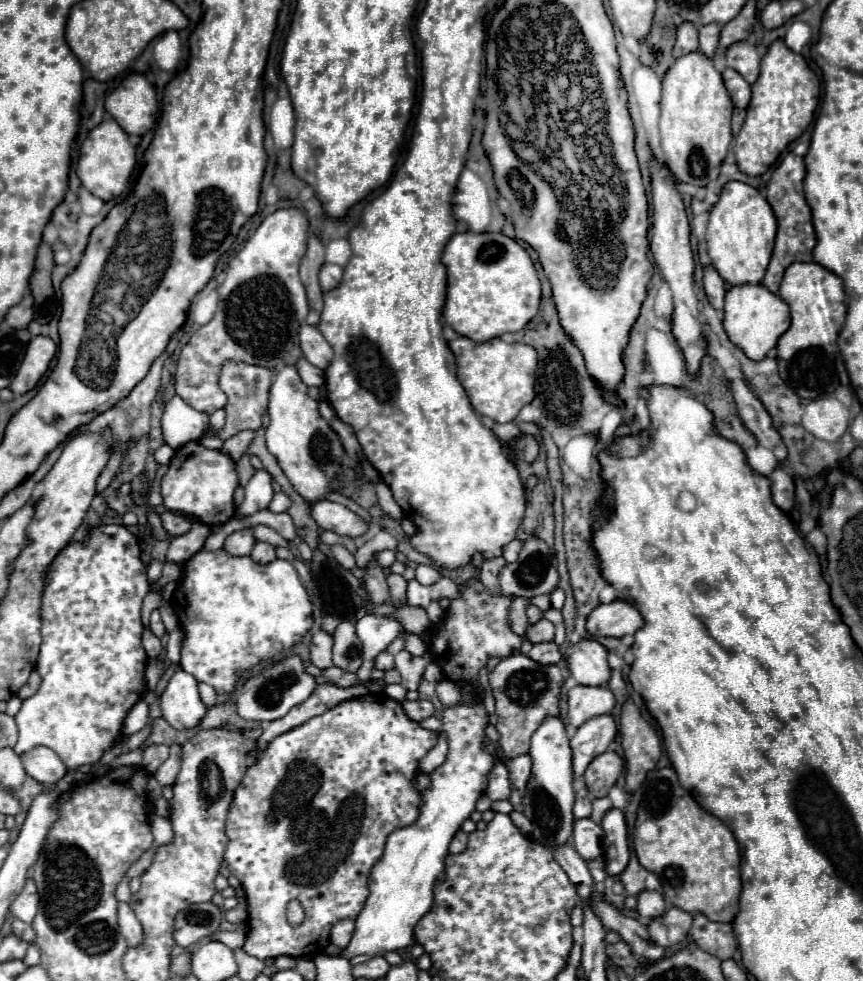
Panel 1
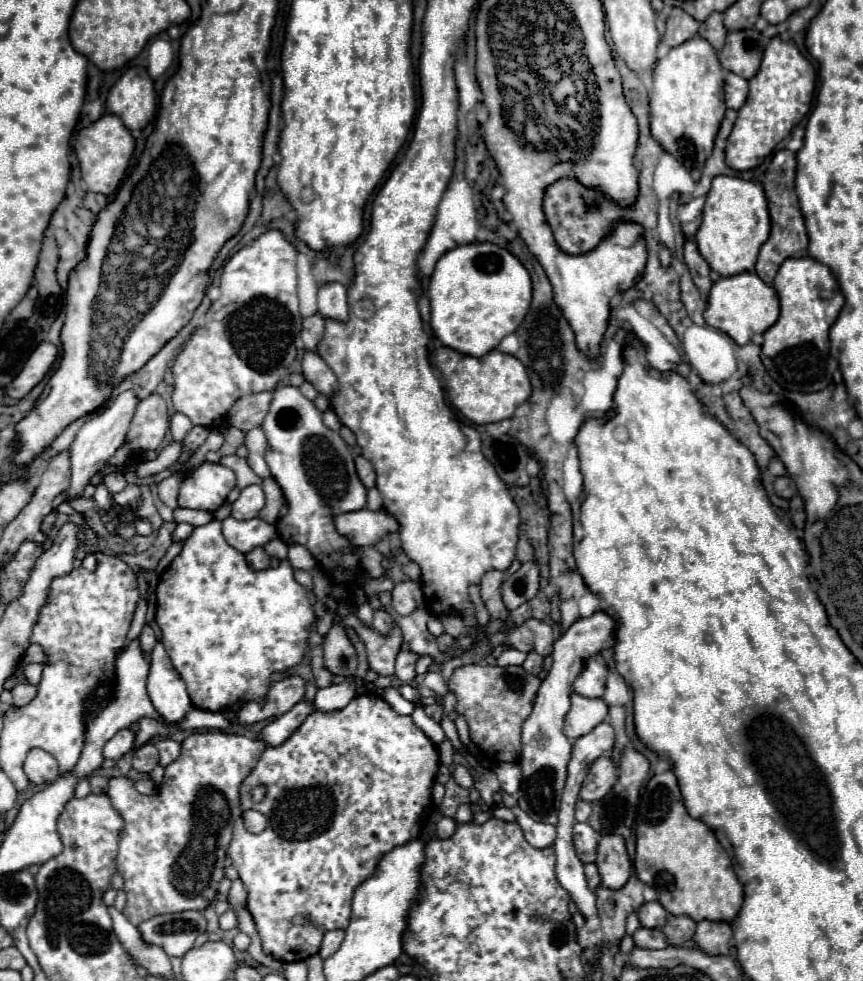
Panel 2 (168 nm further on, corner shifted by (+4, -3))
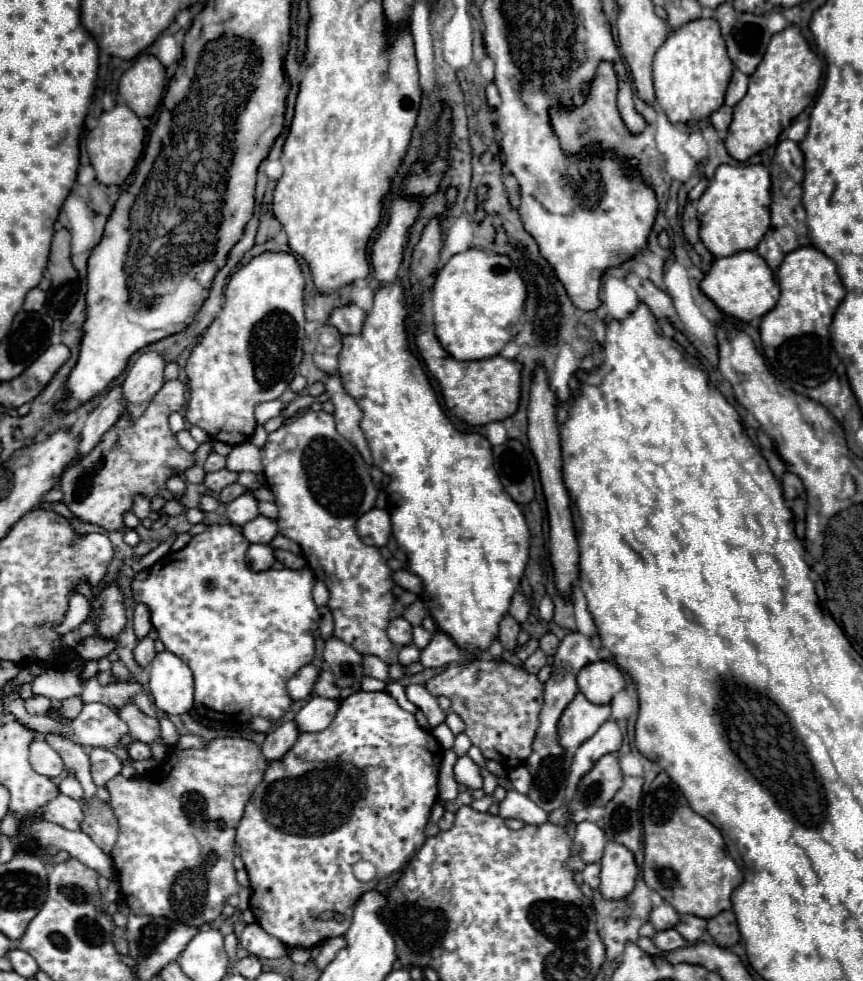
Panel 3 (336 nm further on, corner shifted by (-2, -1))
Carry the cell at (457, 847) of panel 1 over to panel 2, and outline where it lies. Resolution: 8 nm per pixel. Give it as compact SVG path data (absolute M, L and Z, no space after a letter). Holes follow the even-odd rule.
M440 816L440 820L436 822L436 836L438 838L450 838L456 830L456 822L454 818L448 818L448 816Z

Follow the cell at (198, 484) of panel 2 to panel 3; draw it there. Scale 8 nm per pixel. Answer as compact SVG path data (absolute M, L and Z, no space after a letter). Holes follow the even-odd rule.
M222 468L222 470L216 470L216 472L208 472L206 478L204 478L204 484L212 492L222 492L222 488L234 484L236 480L238 480L236 472L228 470L228 468Z

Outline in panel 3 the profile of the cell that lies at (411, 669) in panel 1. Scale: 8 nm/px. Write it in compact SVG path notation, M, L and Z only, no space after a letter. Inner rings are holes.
M412 684L412 686L408 686L408 688L406 688L406 696L408 696L408 700L410 700L410 702L414 702L414 704L424 712L424 716L428 718L428 722L430 722L430 726L432 726L432 728L436 728L438 724L442 724L442 722L444 722L446 712L444 712L444 710L440 710L438 700L436 700L428 690L426 690L426 686Z

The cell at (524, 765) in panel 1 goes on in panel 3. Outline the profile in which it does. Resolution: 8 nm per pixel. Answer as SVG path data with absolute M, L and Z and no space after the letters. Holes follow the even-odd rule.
M522 764L522 766L516 766L514 770L508 772L508 780L512 782L514 790L518 790L520 794L526 794L528 788L530 788L530 780L532 780L532 776L530 776L530 772L526 770L526 766Z

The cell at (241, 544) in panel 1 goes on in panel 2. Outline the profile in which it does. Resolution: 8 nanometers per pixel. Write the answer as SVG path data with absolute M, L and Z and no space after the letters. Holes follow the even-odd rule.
M228 516L222 522L222 532L224 538L230 546L234 546L240 552L250 552L252 548L264 546L266 542L274 540L278 536L276 526L268 524L260 518L252 518L252 520L236 520L232 516Z

